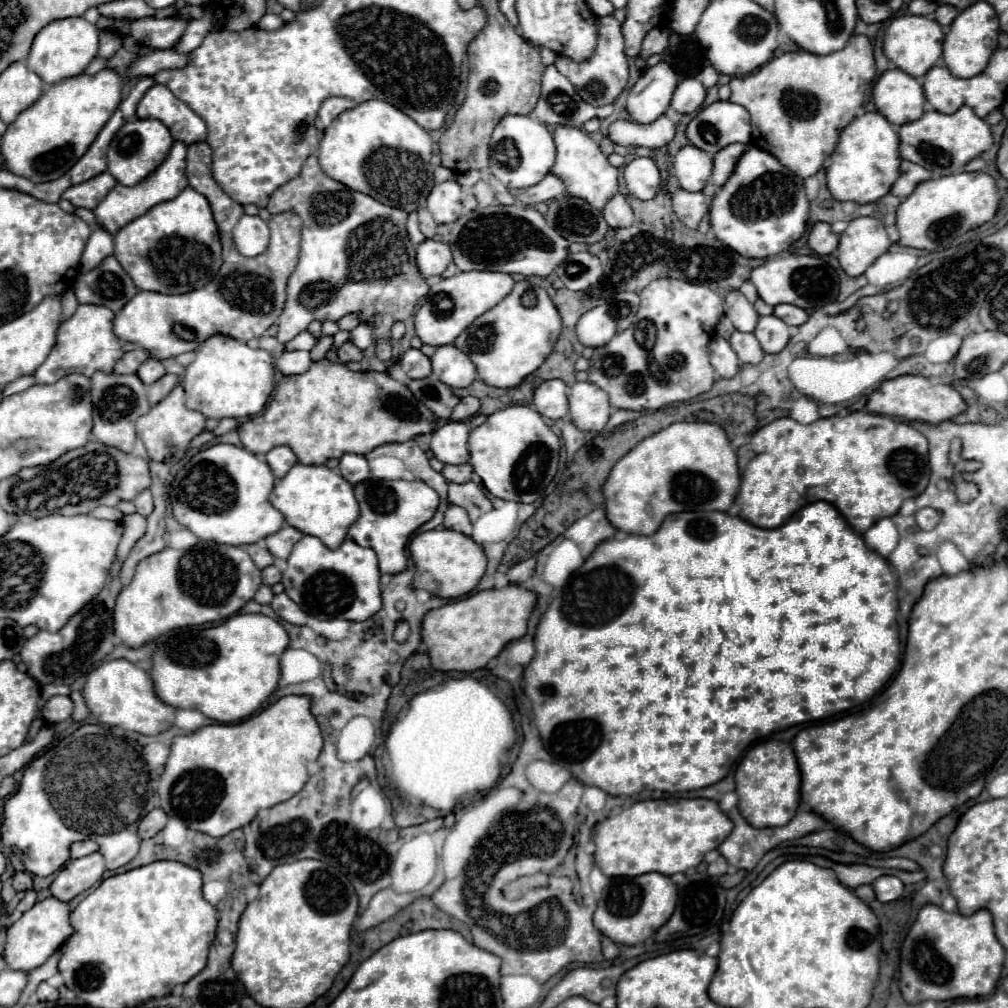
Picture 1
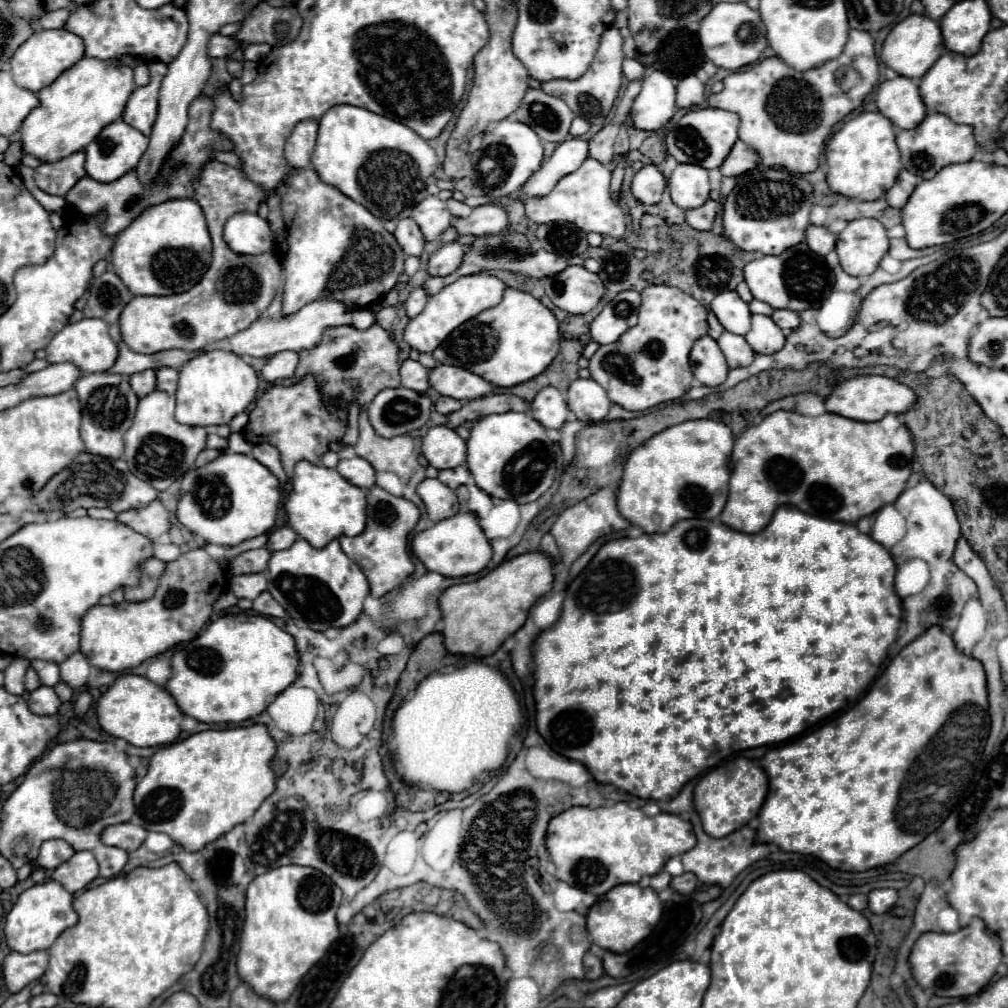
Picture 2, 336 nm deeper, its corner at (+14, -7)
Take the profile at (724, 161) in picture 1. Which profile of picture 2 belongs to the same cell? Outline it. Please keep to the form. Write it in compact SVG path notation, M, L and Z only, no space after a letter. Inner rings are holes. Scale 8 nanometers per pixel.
M737 141L729 151L727 159L723 161L723 165L719 167L719 171L725 177L737 177L755 169L757 163L759 163L759 157L743 141Z

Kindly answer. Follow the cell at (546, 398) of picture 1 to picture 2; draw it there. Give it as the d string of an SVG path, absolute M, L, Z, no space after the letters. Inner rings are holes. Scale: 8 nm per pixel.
M545 387L537 393L537 397L531 401L531 415L543 425L551 429L559 429L569 415L565 395L559 389Z

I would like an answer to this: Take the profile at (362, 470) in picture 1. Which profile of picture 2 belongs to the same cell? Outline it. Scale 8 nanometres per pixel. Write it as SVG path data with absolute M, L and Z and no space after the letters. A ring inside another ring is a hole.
M361 457L341 459L339 465L337 465L337 471L351 485L357 485L361 489L369 489L369 487L375 485L375 469L369 465L369 461L361 459Z

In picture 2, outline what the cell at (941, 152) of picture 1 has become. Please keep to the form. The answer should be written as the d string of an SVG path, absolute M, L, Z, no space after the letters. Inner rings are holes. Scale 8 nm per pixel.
M929 113L921 125L917 125L911 131L899 131L897 133L897 147L901 151L901 163L911 173L933 179L935 171L941 171L947 165L965 163L971 161L977 153L977 143L973 137L973 129L969 125L957 125L949 117L941 113Z

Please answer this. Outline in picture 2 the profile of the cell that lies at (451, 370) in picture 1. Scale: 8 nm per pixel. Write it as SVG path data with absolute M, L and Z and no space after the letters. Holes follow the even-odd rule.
M437 365L429 369L429 383L439 395L459 401L479 399L493 391L493 385L489 385L485 379L455 365Z

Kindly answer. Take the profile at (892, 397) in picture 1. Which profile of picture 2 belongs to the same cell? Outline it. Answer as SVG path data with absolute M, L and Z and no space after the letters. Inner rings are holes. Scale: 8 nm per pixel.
M867 375L867 377L855 377L855 379L847 379L843 381L839 387L835 387L827 399L825 399L825 407L829 413L837 413L855 421L879 421L889 413L901 415L905 413L905 409L913 409L913 405L917 403L917 395L913 393L911 387L889 379L889 377L877 377L877 375Z

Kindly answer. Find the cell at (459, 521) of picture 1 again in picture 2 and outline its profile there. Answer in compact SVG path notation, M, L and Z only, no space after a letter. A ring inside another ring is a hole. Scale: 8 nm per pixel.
M425 479L417 487L417 493L423 499L427 515L433 523L443 521L445 517L453 517L457 513L457 495L453 489L449 489L441 481Z

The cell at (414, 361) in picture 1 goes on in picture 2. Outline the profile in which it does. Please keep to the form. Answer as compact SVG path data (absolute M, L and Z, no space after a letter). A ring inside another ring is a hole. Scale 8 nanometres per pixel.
M405 359L401 363L401 385L407 387L407 389L413 389L413 391L419 391L419 393L425 393L429 389L429 381L427 381L427 369L419 363L419 361L413 361L413 359Z

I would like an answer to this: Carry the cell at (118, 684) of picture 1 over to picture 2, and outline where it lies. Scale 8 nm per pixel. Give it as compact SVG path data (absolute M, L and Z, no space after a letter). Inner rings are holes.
M121 675L117 677L107 691L97 701L97 721L99 727L119 739L125 739L127 743L135 747L155 747L155 745L169 745L173 743L181 733L181 719L183 713L179 711L175 699L153 681L141 677L141 675Z

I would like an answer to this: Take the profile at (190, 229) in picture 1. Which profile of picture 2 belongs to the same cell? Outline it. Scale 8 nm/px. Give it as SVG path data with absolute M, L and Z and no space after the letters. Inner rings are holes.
M173 199L145 209L115 237L111 249L113 271L133 295L185 293L201 281L211 261L211 237L203 211L195 199Z

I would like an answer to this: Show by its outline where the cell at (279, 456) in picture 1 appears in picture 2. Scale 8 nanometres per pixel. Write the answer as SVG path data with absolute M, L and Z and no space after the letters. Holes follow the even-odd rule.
M259 443L259 445L253 447L253 457L255 457L261 465L265 465L265 467L279 479L279 483L281 483L281 495L285 495L287 475L285 475L285 471L283 471L281 461L279 461L279 451L277 451L273 445L269 445L269 443Z

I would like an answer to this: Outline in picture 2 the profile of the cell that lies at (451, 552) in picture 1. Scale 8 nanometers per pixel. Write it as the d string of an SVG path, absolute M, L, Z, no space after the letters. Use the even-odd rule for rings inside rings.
M457 513L449 519L435 523L431 529L417 533L411 541L411 551L427 567L427 571L441 573L443 577L465 577L479 573L487 567L491 559L491 545L473 513Z

